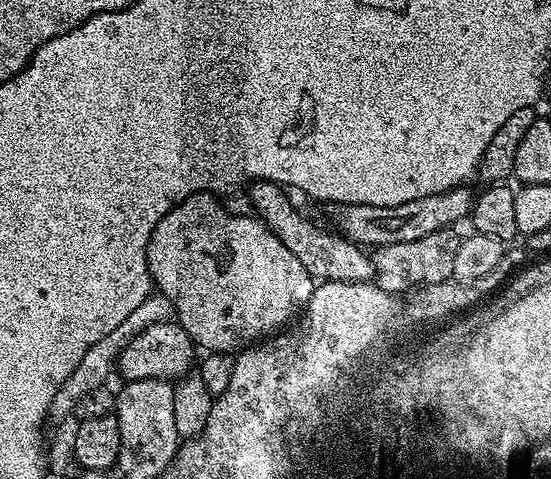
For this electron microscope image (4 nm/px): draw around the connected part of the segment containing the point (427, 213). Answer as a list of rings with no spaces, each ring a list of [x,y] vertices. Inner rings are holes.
[[[458,187],[448,193],[429,195],[417,199],[407,206],[407,211],[401,207],[379,207],[378,205],[339,205],[329,203],[324,206],[325,213],[334,221],[336,232],[349,241],[362,247],[382,247],[391,244],[411,243],[415,239],[423,239],[440,229],[456,226],[470,216],[475,200],[474,190],[469,187]]]

